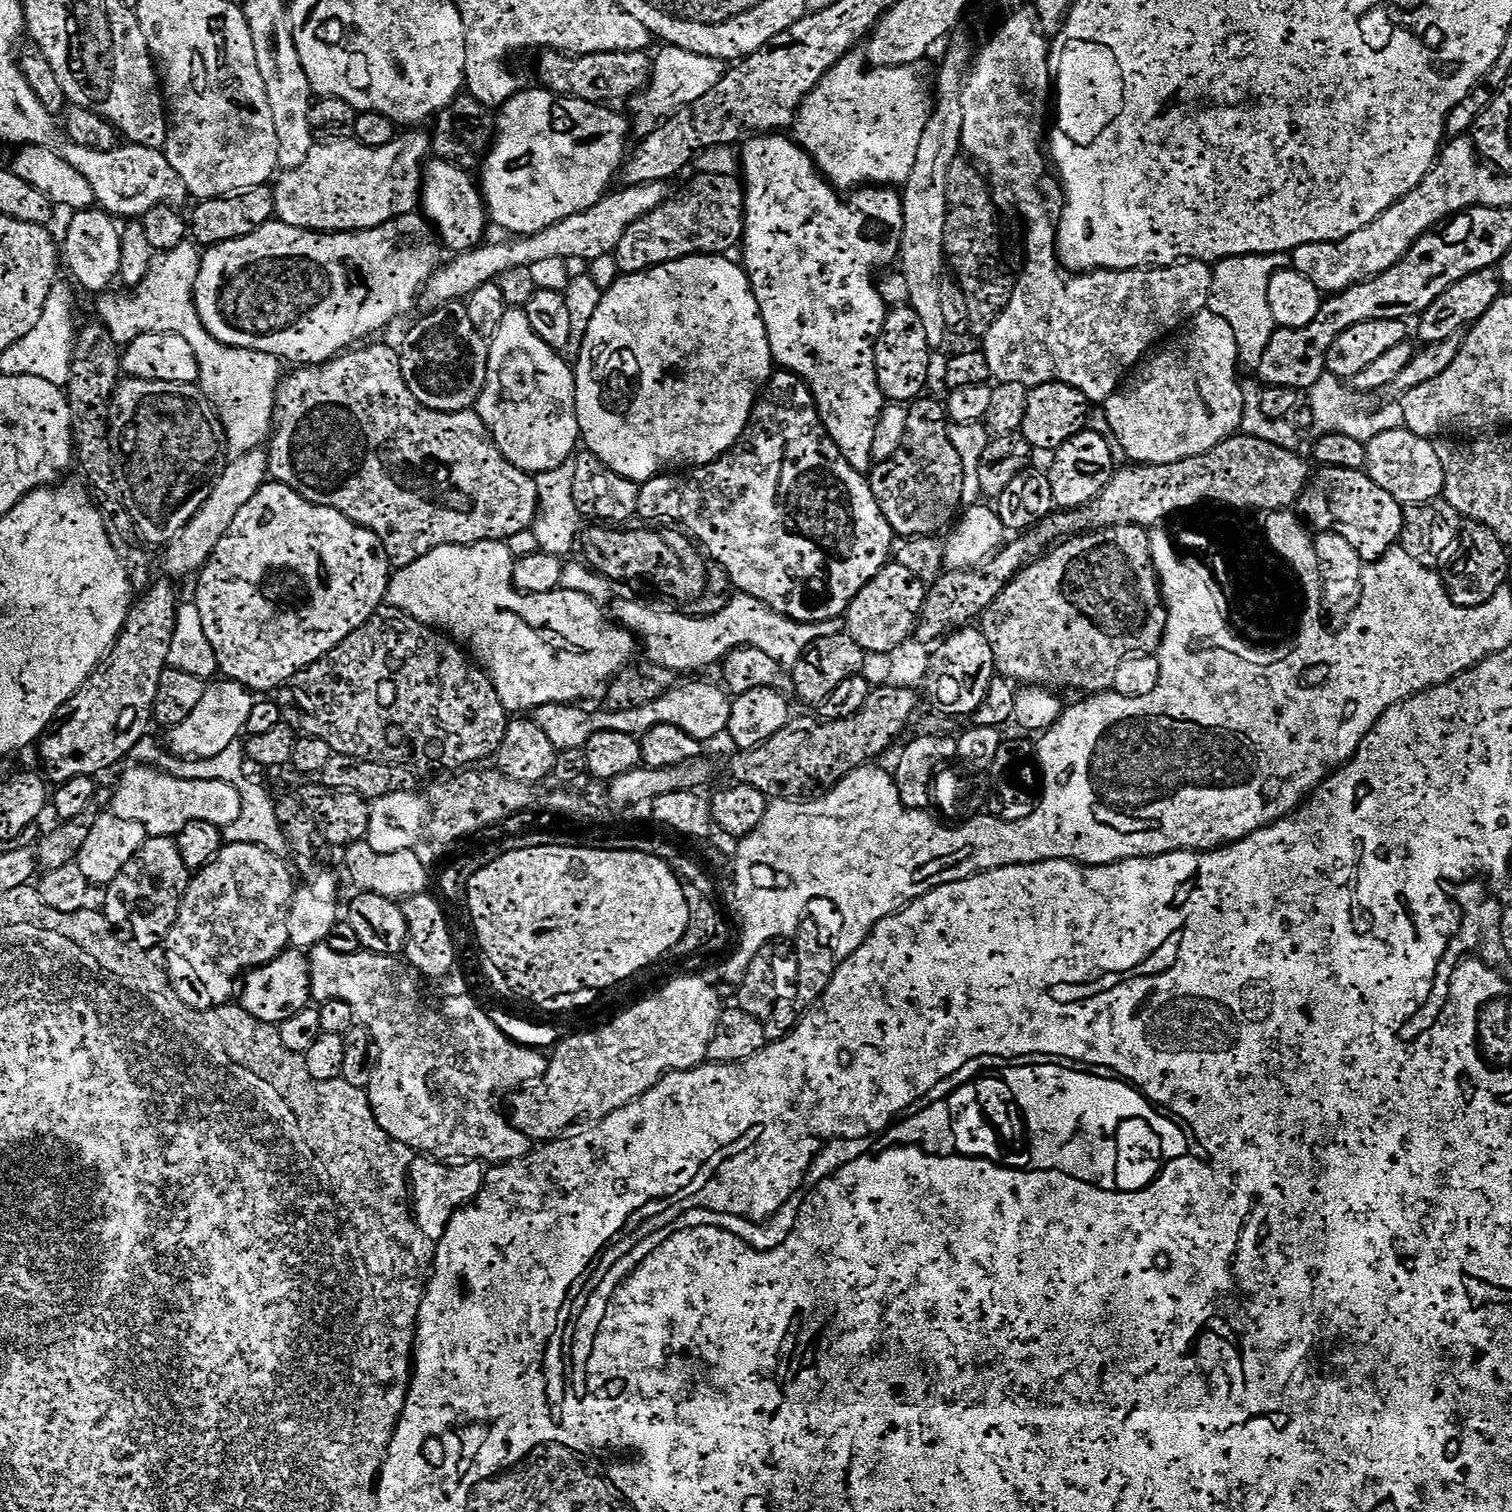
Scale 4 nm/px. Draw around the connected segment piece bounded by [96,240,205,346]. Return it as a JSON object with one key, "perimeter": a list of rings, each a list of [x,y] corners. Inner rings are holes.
{"perimeter":[[[185,240],[163,258],[165,259],[162,264],[151,269],[147,277],[131,291],[134,300],[126,302],[128,304],[126,316],[120,314],[122,302],[118,302],[118,308],[116,308],[114,292],[106,292],[97,297],[99,300],[96,308],[100,314],[99,321],[114,338],[117,345],[127,346],[134,338],[144,333],[163,331],[181,337],[184,332],[205,330],[197,312],[195,299],[197,278],[203,266],[201,249],[195,243]]]}

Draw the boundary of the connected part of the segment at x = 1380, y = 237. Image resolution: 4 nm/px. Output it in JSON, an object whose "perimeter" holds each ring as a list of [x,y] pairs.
{"perimeter":[[[1471,135],[1452,138],[1451,146],[1448,152],[1444,152],[1440,168],[1436,168],[1436,172],[1432,172],[1432,176],[1424,180],[1424,188],[1420,188],[1420,192],[1412,192],[1412,196],[1408,196],[1404,204],[1390,206],[1390,210],[1370,222],[1370,226],[1362,226],[1362,230],[1354,230],[1354,234],[1346,238],[1327,244],[1298,246],[1290,253],[1291,267],[1299,276],[1314,282],[1321,294],[1338,294],[1351,288],[1353,284],[1373,280],[1375,276],[1380,276],[1395,266],[1412,249],[1413,237],[1402,230],[1430,232],[1458,212],[1467,212],[1475,207],[1501,207],[1508,196],[1504,189],[1505,181],[1491,167],[1480,168],[1481,161]]]}

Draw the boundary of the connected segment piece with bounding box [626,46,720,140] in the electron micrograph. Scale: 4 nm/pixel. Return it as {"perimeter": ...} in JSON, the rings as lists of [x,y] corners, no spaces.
{"perimeter":[[[673,46],[662,48],[658,56],[651,59],[647,86],[626,100],[626,119],[631,135],[638,140],[648,137],[653,126],[667,119],[677,109],[693,104],[702,95],[708,94],[720,77],[717,59]]]}

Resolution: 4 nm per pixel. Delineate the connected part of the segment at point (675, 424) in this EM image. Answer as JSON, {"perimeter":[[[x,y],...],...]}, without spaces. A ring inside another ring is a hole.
{"perimeter":[[[699,254],[688,256],[681,260],[671,260],[667,264],[660,264],[656,267],[650,268],[647,271],[638,273],[630,273],[628,275],[621,275],[613,282],[609,288],[603,293],[600,305],[594,312],[594,316],[590,318],[589,329],[586,330],[585,340],[582,342],[581,352],[574,360],[574,373],[576,378],[576,413],[578,414],[578,426],[580,427],[580,434],[583,443],[586,445],[587,451],[593,452],[595,456],[603,462],[606,466],[610,466],[618,474],[622,474],[628,480],[635,480],[643,482],[652,479],[654,476],[659,476],[668,468],[672,463],[677,460],[678,463],[684,464],[680,466],[695,466],[697,464],[709,464],[717,460],[722,454],[726,454],[726,450],[730,450],[738,442],[738,438],[746,430],[748,419],[752,413],[752,408],[756,405],[756,401],[764,387],[774,375],[774,361],[772,359],[772,351],[770,350],[770,342],[768,341],[768,331],[764,325],[764,319],[760,313],[760,307],[756,301],[756,296],[752,293],[752,283],[748,281],[747,271],[739,263],[736,264],[732,260],[727,260],[724,256],[719,254]]]}

